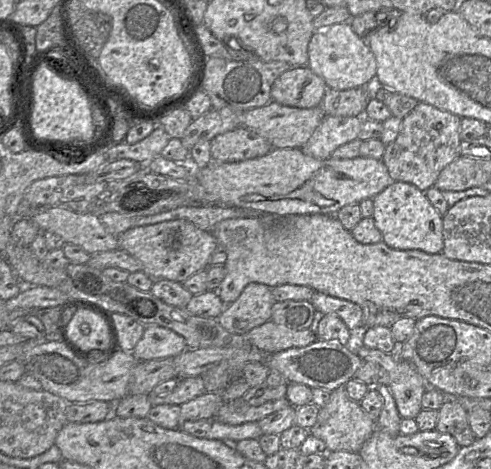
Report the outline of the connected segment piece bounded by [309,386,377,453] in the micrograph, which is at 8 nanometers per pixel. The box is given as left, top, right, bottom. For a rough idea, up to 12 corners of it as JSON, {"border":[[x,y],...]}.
{"border":[[331,392],[309,434],[327,452],[358,453],[376,418],[350,399]]}

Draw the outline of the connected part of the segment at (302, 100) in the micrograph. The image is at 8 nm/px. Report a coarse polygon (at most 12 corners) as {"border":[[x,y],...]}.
{"border":[[307,65],[291,67],[272,84],[284,106],[321,105],[326,83]]}

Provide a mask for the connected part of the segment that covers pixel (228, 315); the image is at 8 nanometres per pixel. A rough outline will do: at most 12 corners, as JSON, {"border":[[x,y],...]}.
{"border":[[248,284],[217,318],[224,329],[246,335],[271,321],[271,289]]}

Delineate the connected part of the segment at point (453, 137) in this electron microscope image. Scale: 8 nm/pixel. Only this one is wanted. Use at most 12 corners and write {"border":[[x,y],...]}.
{"border":[[419,102],[382,161],[423,192],[461,155],[459,115]]}

